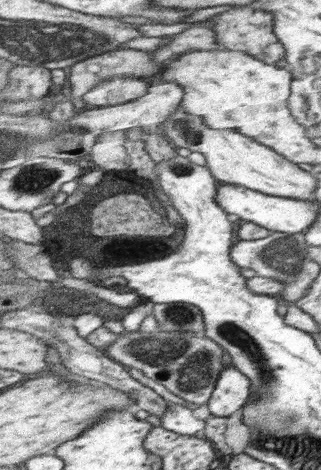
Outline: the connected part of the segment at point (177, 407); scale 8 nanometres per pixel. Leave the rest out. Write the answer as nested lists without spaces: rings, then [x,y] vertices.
[[[170,402],[167,411],[160,419],[161,426],[171,432],[200,435],[205,429],[205,420],[197,419],[189,406]]]

